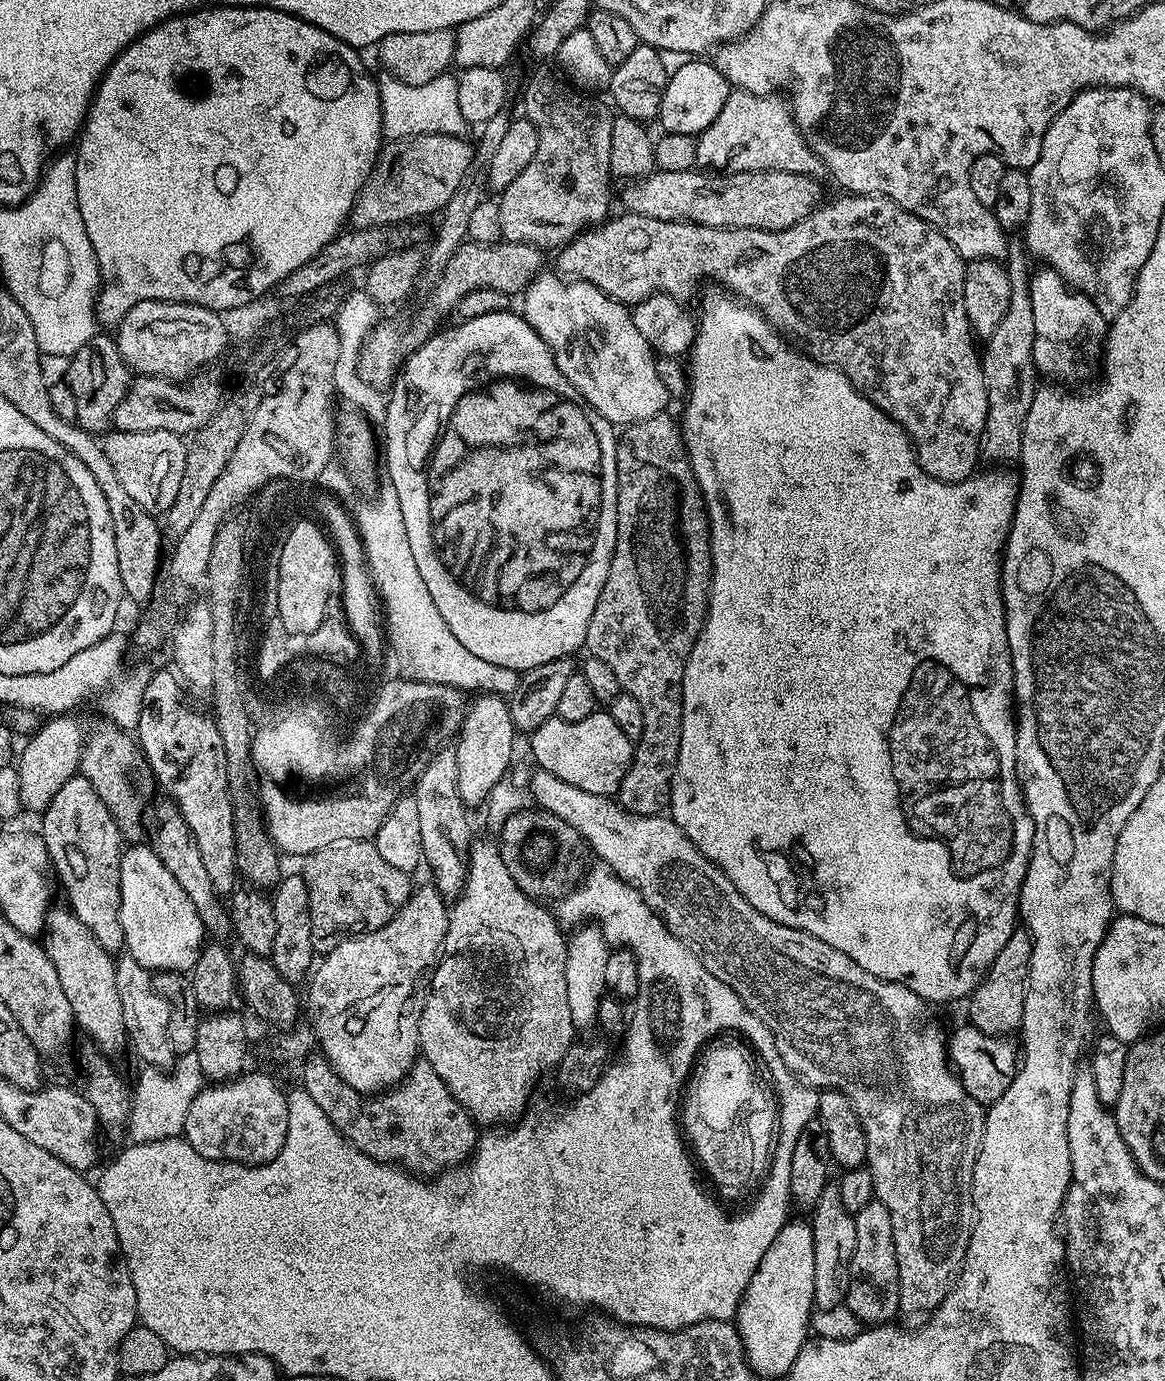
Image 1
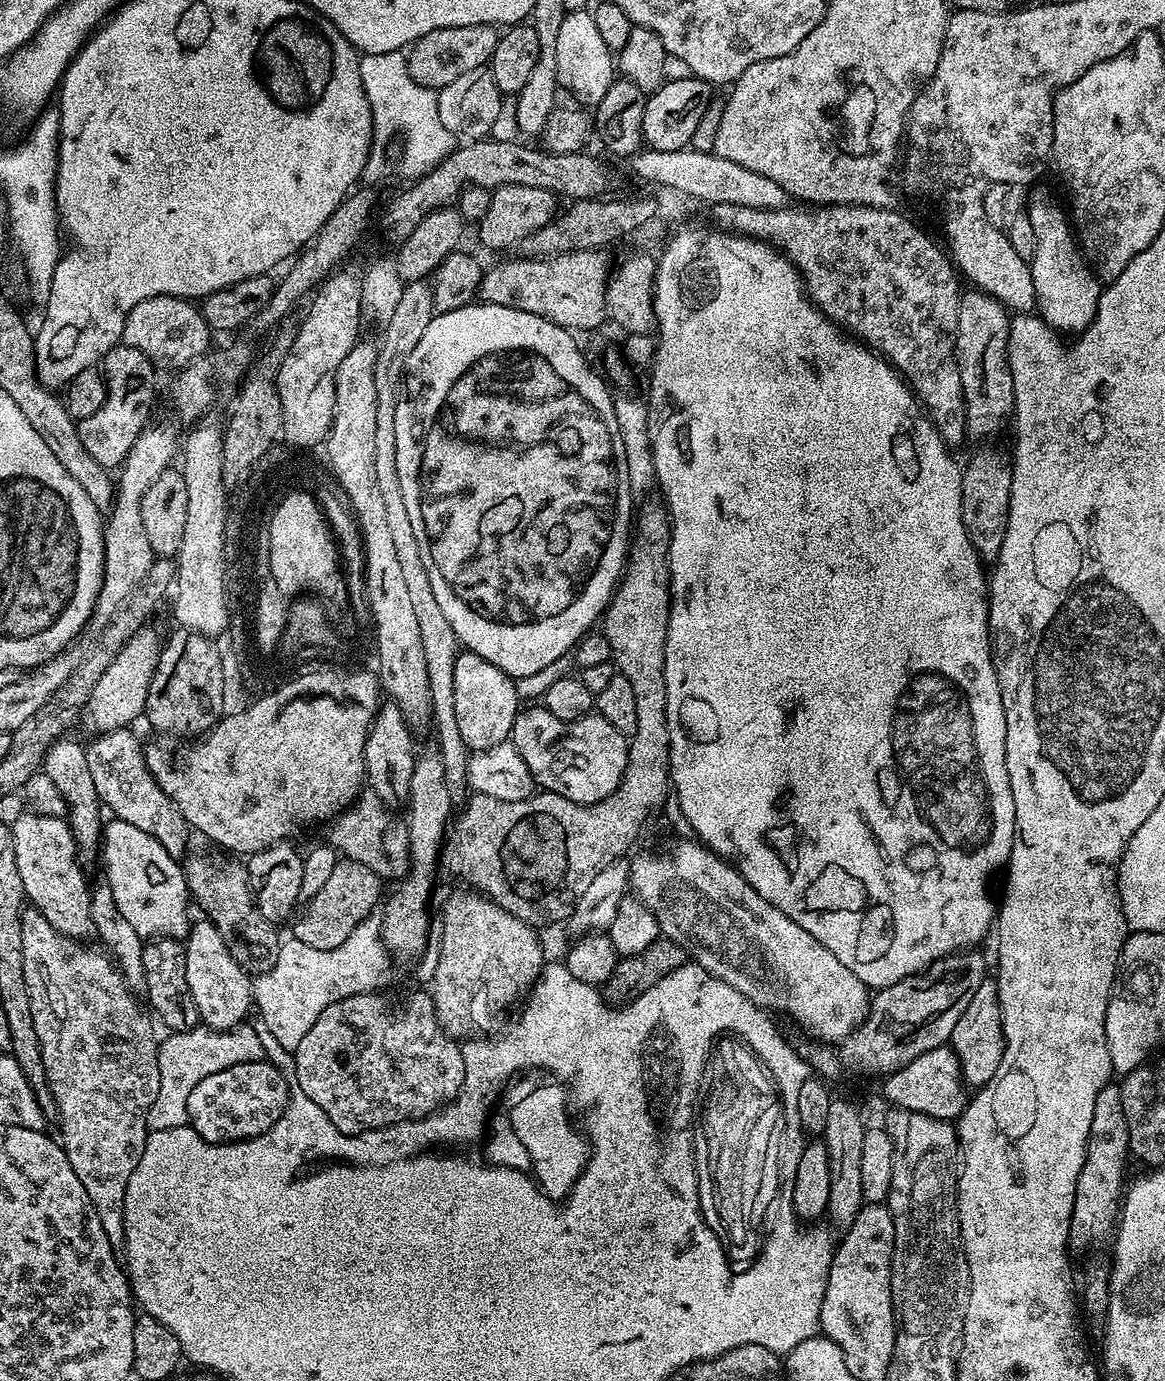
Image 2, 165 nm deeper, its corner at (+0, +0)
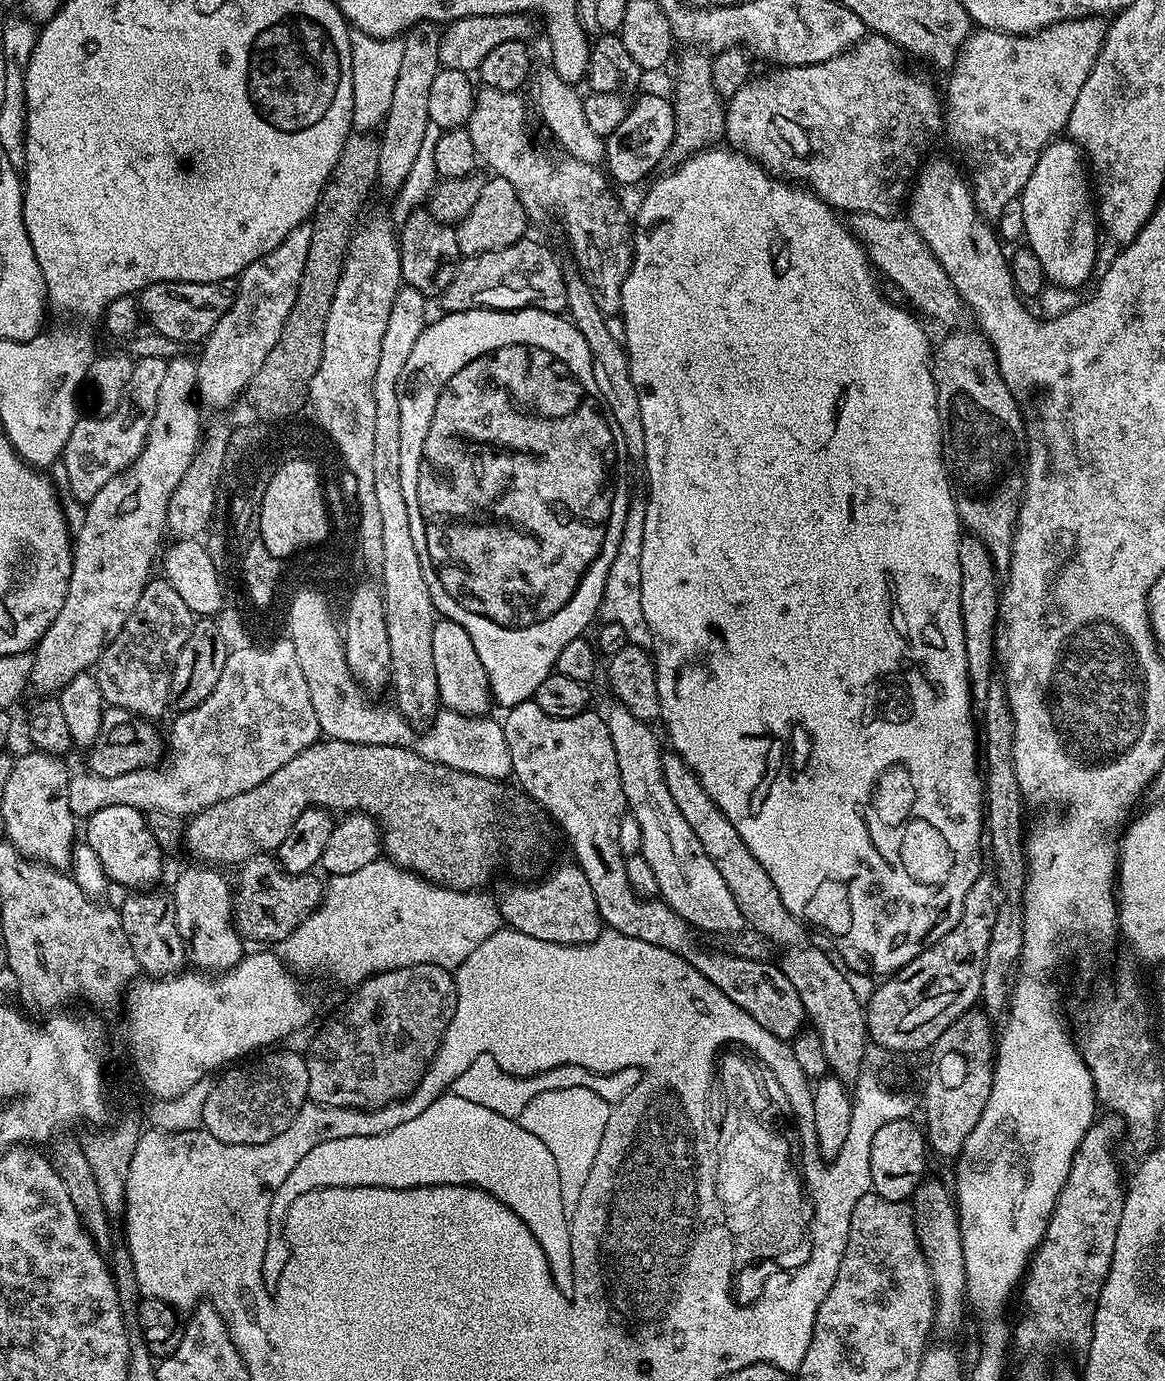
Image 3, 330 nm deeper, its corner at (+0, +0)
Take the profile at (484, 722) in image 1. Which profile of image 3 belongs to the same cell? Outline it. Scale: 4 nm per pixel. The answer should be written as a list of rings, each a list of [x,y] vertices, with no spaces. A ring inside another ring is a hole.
[[[437,619],[434,626],[434,674],[438,674],[438,690],[440,691],[440,703],[449,712],[461,712],[464,716],[484,716],[488,707],[493,707],[492,689],[488,686],[488,675],[486,666],[482,666],[482,658],[478,658],[478,650],[474,648],[474,642],[470,642],[470,634],[462,630],[462,626],[453,620]]]

